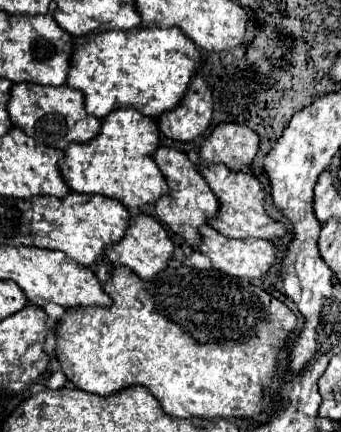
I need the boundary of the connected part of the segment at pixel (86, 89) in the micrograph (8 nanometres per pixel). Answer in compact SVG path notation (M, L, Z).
M178 27L92 33L76 39L68 85L84 93L86 111L98 119L118 107L132 107L142 115L156 117L172 111L184 99L200 63L202 55L198 47Z

